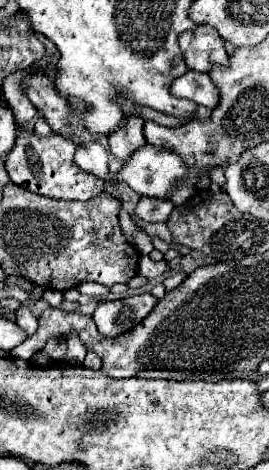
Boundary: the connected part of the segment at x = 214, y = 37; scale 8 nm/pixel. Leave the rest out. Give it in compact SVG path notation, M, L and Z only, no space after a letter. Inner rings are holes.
M196 26L196 30L182 32L178 36L180 50L190 70L208 72L212 64L228 64L224 40L212 26Z

